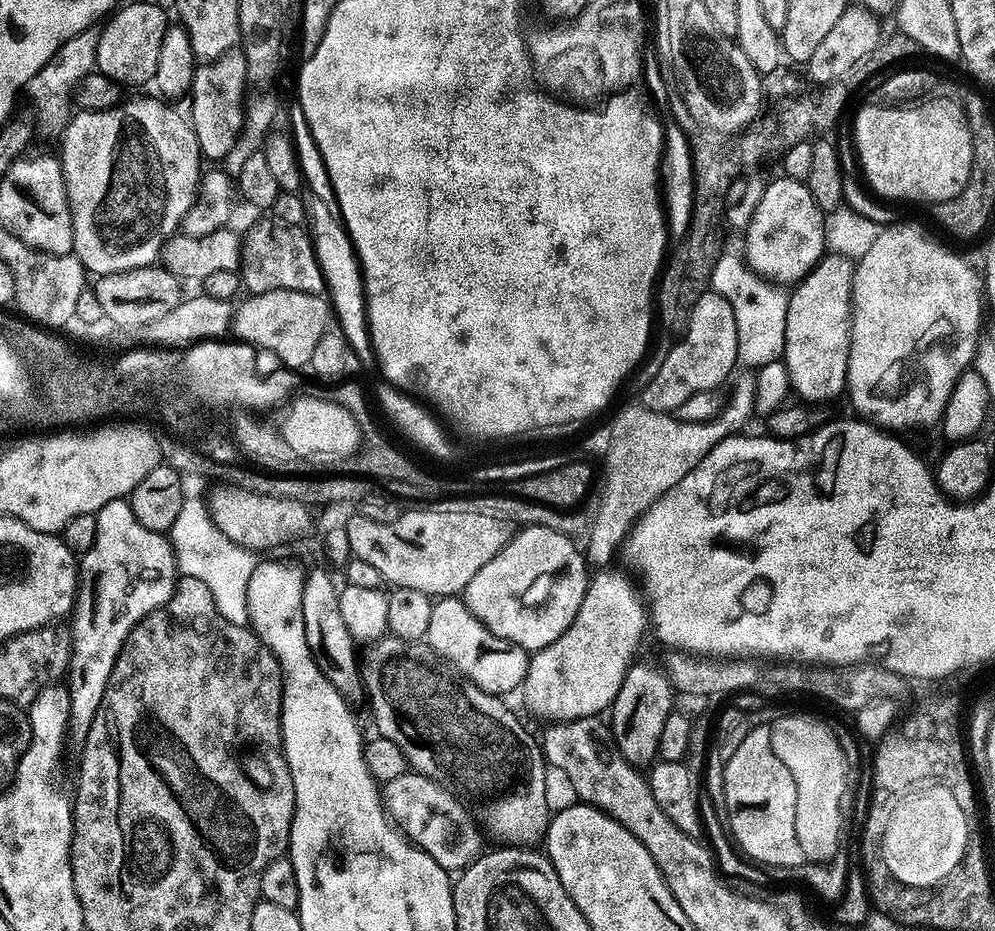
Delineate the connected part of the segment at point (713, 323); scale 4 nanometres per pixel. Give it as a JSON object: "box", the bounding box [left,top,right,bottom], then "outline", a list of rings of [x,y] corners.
{"box":[638,290,738,413],"outline":[[[706,290],[698,302],[694,302],[688,316],[688,327],[677,340],[680,341],[665,354],[664,361],[649,378],[644,393],[638,396],[639,403],[655,412],[675,413],[680,410],[676,408],[682,407],[687,400],[703,392],[714,391],[724,379],[727,381],[733,375],[738,364],[738,333],[734,312],[724,297],[711,290]]]}

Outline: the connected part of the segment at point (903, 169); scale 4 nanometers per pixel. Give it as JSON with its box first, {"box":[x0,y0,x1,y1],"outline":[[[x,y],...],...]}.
{"box":[854,106,974,206],"outline":[[[929,106],[918,109],[918,114],[881,114],[880,108],[857,112],[854,143],[859,171],[867,187],[877,197],[888,202],[921,200],[927,206],[933,206],[962,193],[962,188],[970,181],[970,164],[974,158],[972,132],[968,129],[964,110],[951,106]]]}

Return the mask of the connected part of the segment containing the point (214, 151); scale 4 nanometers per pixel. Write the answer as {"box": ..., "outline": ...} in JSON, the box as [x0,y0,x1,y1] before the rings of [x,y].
{"box":[190,50,247,161],"outline":[[[233,50],[215,61],[204,62],[197,67],[190,89],[190,123],[198,138],[200,155],[205,161],[224,161],[240,137],[240,131],[244,128],[247,83],[246,58],[240,50]]]}

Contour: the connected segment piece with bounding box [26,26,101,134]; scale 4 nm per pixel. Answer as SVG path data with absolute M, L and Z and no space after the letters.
M96 26L82 30L82 34L74 34L74 38L70 38L70 42L60 47L54 58L50 58L50 62L46 62L46 66L42 66L42 70L38 70L34 78L30 78L26 95L28 95L27 99L37 107L38 124L41 129L45 128L48 132L60 134L72 119L74 93L78 82L86 78L86 74L96 71L100 34L101 29Z

